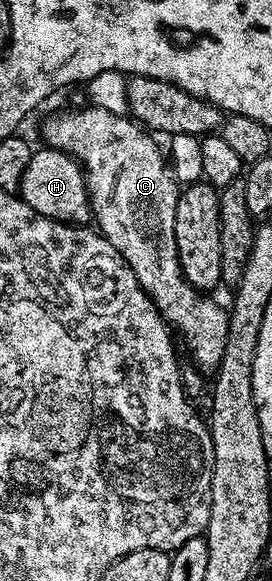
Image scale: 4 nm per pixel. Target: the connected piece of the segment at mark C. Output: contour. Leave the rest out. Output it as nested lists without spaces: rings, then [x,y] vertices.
[[[90,104],[84,105],[84,110],[63,110],[60,114],[51,114],[43,122],[43,138],[48,147],[53,150],[60,150],[66,154],[70,154],[80,166],[83,167],[83,178],[87,182],[87,195],[91,197],[91,212],[93,215],[94,225],[100,234],[109,240],[109,244],[113,244],[113,248],[117,248],[117,252],[121,252],[121,256],[129,264],[129,268],[133,272],[133,276],[137,276],[137,280],[141,284],[141,288],[151,297],[152,304],[159,309],[159,314],[167,323],[168,327],[176,335],[183,337],[183,342],[187,345],[187,350],[191,353],[191,358],[196,367],[203,372],[214,372],[221,364],[221,358],[225,356],[225,342],[227,333],[229,332],[229,320],[227,319],[228,311],[223,310],[217,303],[211,299],[206,293],[200,292],[194,286],[189,284],[189,280],[185,280],[183,269],[179,266],[179,257],[177,256],[177,244],[175,243],[175,209],[177,208],[177,200],[179,199],[180,183],[176,182],[174,174],[171,172],[168,159],[159,151],[159,146],[154,142],[156,139],[138,122],[130,117],[114,114],[113,112],[105,112],[101,108]]]

